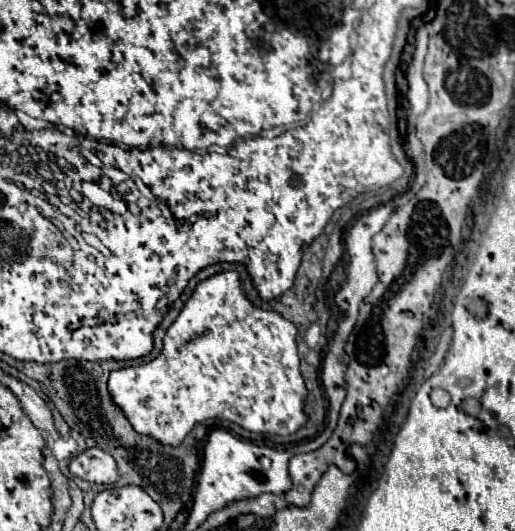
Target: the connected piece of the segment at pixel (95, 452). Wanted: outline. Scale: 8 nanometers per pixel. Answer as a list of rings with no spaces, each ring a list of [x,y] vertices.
[[[89,448],[79,454],[75,460],[71,460],[69,470],[73,476],[79,476],[93,484],[113,484],[119,480],[113,456],[99,448]]]

